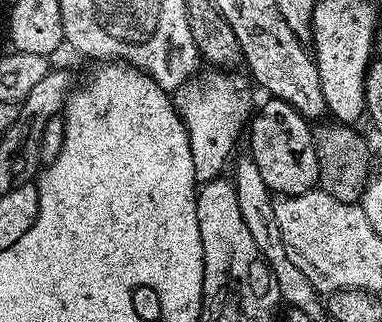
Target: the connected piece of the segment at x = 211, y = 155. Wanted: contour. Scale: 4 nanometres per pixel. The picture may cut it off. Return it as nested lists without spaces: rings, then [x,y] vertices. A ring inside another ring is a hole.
[[[210,70],[199,84],[189,85],[190,93],[183,98],[182,104],[180,100],[180,115],[186,123],[195,181],[216,180],[225,173],[222,172],[225,168],[227,171],[238,131],[247,127],[252,115],[250,96],[246,93],[247,77],[234,75],[238,74],[230,70]]]

